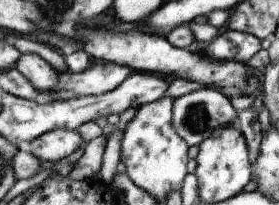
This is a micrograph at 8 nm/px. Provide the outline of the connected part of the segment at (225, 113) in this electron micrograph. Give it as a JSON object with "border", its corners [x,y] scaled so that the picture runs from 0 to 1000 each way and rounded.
{"border":[[[742,424],[624,478],[613,566],[613,615],[674,717],[706,712],[778,620],[849,600],[849,551],[821,483]]]}

